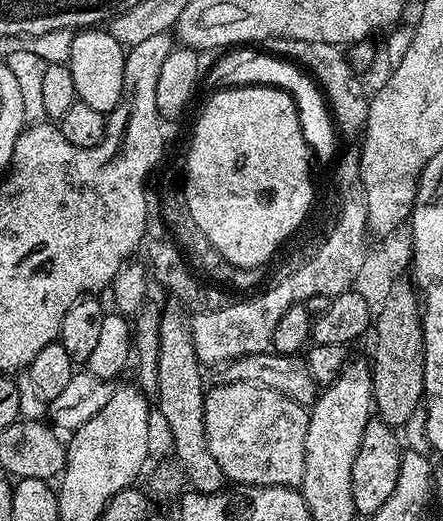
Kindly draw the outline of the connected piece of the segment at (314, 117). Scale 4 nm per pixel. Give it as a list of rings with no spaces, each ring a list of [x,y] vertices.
[[[232,49],[224,51],[218,58],[220,58],[211,68],[210,72],[206,73],[206,83],[209,82],[213,88],[232,88],[235,86],[271,86],[278,90],[285,90],[295,100],[296,110],[299,112],[299,126],[303,133],[304,142],[308,145],[310,155],[317,158],[323,155],[327,146],[331,145],[335,136],[337,137],[335,126],[331,117],[330,109],[323,99],[322,91],[318,83],[296,63],[290,59],[271,54],[257,54],[247,58],[241,58],[242,51],[240,49]]]

